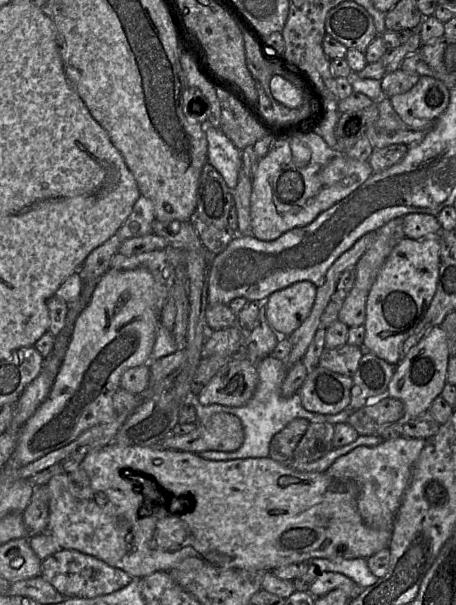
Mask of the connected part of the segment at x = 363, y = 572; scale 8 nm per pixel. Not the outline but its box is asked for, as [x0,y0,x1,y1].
[308,558,378,588]

